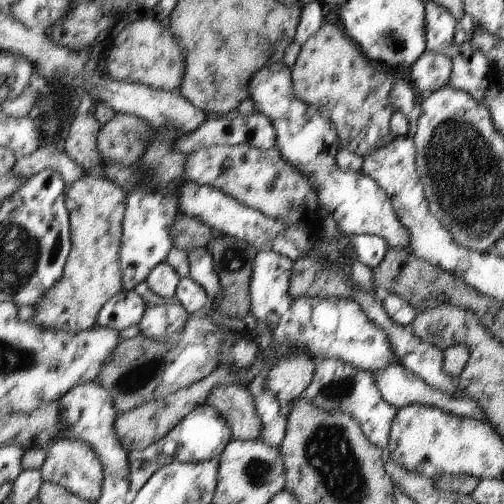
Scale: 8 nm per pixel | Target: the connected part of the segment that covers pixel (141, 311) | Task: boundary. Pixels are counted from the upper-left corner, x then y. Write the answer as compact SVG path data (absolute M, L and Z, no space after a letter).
M122 288L110 302L103 307L95 325L113 330L124 330L128 327L140 324L140 320L146 314L146 303L142 296L136 292Z

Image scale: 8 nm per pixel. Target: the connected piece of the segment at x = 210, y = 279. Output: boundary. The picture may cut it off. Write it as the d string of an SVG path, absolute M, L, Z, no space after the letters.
M207 247L194 248L187 253L189 260L189 278L207 290L208 297L213 300L222 292L219 276L216 274L212 254Z

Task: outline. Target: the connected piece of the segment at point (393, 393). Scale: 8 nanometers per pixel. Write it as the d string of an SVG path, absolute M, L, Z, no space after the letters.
M398 361L392 362L384 370L378 370L374 375L384 401L387 401L390 405L394 405L397 410L410 404L424 404L424 406L442 408L446 412L456 414L456 416L466 416L466 418L474 418L474 420L485 420L484 412L482 412L482 408L478 406L476 400L472 400L469 397L454 398L454 396L450 396L446 392L438 389L434 390L434 388L418 377L416 373L407 370Z

